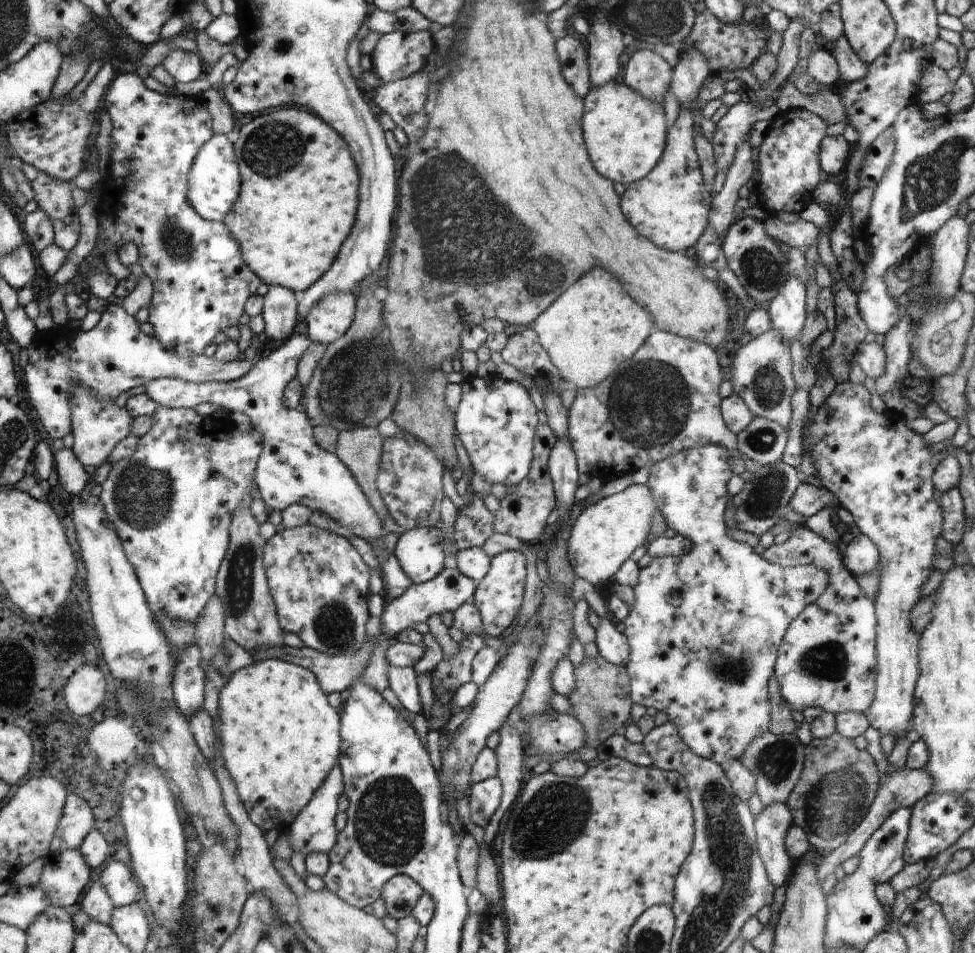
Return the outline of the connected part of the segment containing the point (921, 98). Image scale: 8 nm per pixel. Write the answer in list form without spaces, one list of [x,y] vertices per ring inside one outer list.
[[[930,62],[924,69],[919,82],[917,101],[920,104],[941,100],[944,94],[953,92],[954,81],[951,80],[943,68]]]

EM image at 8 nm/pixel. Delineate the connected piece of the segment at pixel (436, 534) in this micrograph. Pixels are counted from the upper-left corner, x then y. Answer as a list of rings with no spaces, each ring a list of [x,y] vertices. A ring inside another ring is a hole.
[[[416,527],[400,534],[393,553],[414,584],[434,579],[444,568],[444,535],[436,527]]]

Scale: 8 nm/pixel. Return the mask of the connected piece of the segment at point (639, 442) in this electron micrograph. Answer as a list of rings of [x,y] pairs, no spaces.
[[[655,328],[655,329],[654,329],[654,330],[652,330],[652,332],[651,332],[651,336],[650,336],[650,337],[649,337],[649,338],[648,338],[648,340],[646,340],[646,342],[645,342],[645,343],[644,343],[644,344],[643,344],[643,346],[642,346],[642,347],[640,347],[640,348],[639,348],[639,350],[638,350],[638,351],[636,351],[636,352],[635,352],[635,354],[634,354],[634,356],[633,356],[633,358],[632,358],[632,359],[628,359],[628,360],[627,360],[627,361],[625,361],[625,362],[624,362],[624,363],[623,363],[623,364],[620,364],[620,367],[619,367],[619,368],[618,368],[618,370],[616,370],[616,372],[612,372],[612,376],[610,376],[610,375],[608,375],[608,376],[607,376],[607,378],[606,378],[606,379],[604,379],[604,380],[603,380],[603,382],[602,382],[602,383],[600,383],[600,384],[597,384],[597,385],[596,385],[596,386],[595,386],[595,387],[592,387],[592,388],[585,388],[585,389],[578,389],[578,390],[577,390],[577,396],[576,396],[576,398],[575,398],[575,400],[574,400],[574,402],[573,402],[573,404],[572,404],[572,406],[571,406],[571,407],[570,407],[570,409],[569,409],[569,411],[568,411],[568,416],[567,416],[567,417],[568,417],[568,422],[569,422],[569,427],[568,427],[568,430],[567,430],[567,437],[568,437],[568,438],[569,438],[569,441],[570,441],[570,442],[571,442],[571,445],[572,445],[572,448],[573,448],[573,449],[574,449],[574,452],[575,452],[575,455],[576,455],[576,458],[577,458],[577,469],[578,469],[578,472],[579,472],[579,473],[582,473],[582,472],[584,472],[584,474],[588,474],[588,476],[590,476],[590,477],[592,477],[592,478],[594,478],[594,477],[598,477],[598,478],[600,478],[600,479],[601,479],[601,480],[602,480],[602,482],[603,482],[603,483],[604,483],[604,482],[607,482],[607,481],[611,481],[611,480],[618,480],[618,479],[619,479],[619,478],[620,478],[620,477],[621,477],[621,476],[628,476],[628,475],[629,475],[629,474],[630,474],[630,476],[631,476],[631,475],[632,475],[632,473],[635,473],[635,472],[640,472],[640,468],[648,468],[648,466],[650,466],[650,467],[651,467],[651,466],[652,466],[652,465],[653,465],[653,464],[656,464],[656,463],[659,463],[659,462],[660,462],[660,461],[661,461],[661,460],[662,460],[662,459],[666,459],[666,458],[668,458],[668,457],[669,457],[669,456],[670,456],[670,455],[674,455],[674,454],[676,454],[676,453],[677,453],[677,452],[680,452],[680,451],[683,451],[683,450],[686,450],[686,449],[693,449],[693,448],[698,448],[698,447],[703,447],[703,446],[704,446],[704,445],[708,445],[708,444],[712,444],[712,445],[720,445],[720,446],[723,446],[723,447],[724,447],[724,448],[725,448],[725,449],[728,449],[728,450],[730,450],[730,452],[731,452],[731,451],[733,451],[733,450],[736,450],[736,451],[737,451],[737,455],[739,455],[739,454],[738,454],[738,450],[737,450],[737,434],[734,434],[734,433],[733,433],[733,432],[732,432],[732,431],[731,431],[731,430],[730,430],[730,429],[729,429],[729,428],[728,428],[728,427],[727,427],[727,426],[726,426],[726,423],[725,423],[725,422],[724,422],[724,420],[722,420],[722,416],[720,416],[720,396],[718,396],[718,388],[720,388],[720,384],[722,384],[722,372],[720,372],[720,364],[718,364],[718,358],[716,358],[716,354],[714,354],[714,349],[713,349],[713,348],[712,348],[712,347],[711,347],[711,346],[710,346],[710,345],[707,345],[707,344],[704,344],[704,343],[700,343],[700,342],[698,342],[698,341],[693,341],[693,340],[692,340],[692,339],[688,339],[688,338],[686,338],[686,337],[681,337],[681,336],[678,336],[678,335],[676,335],[676,334],[674,334],[674,333],[671,333],[671,332],[668,332],[668,331],[659,331],[659,330],[658,330],[658,329],[657,329],[657,328]]]

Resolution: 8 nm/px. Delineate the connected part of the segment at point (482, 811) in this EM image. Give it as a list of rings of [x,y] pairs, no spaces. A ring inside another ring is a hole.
[[[498,776],[472,785],[469,794],[471,821],[486,827],[499,808],[502,800],[502,781]]]

